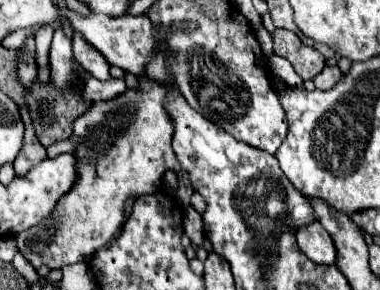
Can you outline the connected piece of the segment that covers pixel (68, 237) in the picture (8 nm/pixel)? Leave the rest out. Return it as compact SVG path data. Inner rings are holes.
M154 25L154 39L156 51L164 55L168 79L156 83L142 75L138 77L138 89L126 89L114 99L92 103L92 107L74 121L70 141L76 147L72 153L76 159L76 181L42 223L18 233L18 251L36 269L42 265L60 269L68 263L88 263L90 255L106 245L122 227L128 199L156 193L168 169L180 171L180 163L172 151L174 121L164 107L166 97L178 93L178 85L172 73L168 41L160 25Z

